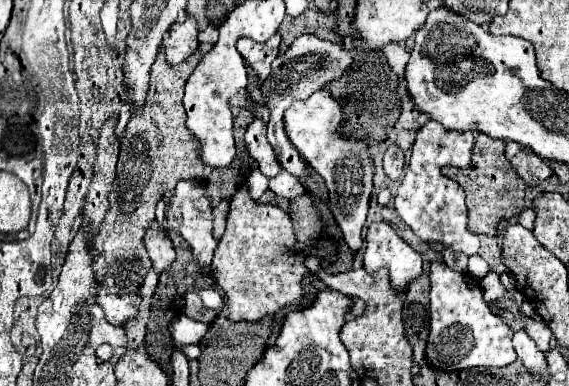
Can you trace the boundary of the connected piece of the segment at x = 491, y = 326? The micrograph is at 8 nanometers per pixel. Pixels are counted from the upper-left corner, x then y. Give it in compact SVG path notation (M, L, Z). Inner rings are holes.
M444 262L430 266L430 330L426 338L426 362L436 370L466 370L472 366L508 366L516 360L512 328L484 306L482 290L470 274L456 272Z

